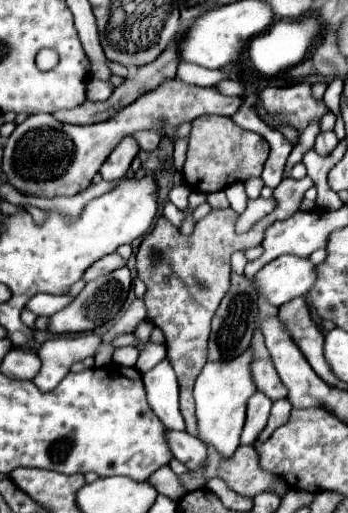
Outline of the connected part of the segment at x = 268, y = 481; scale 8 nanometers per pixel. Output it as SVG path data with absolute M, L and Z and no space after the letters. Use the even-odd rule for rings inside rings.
M239 445L235 455L225 459L219 455L219 477L239 495L255 497L263 491L273 491L279 497L283 497L289 489L287 485L271 477L269 473L263 473L259 469L259 457L255 453L255 447Z

